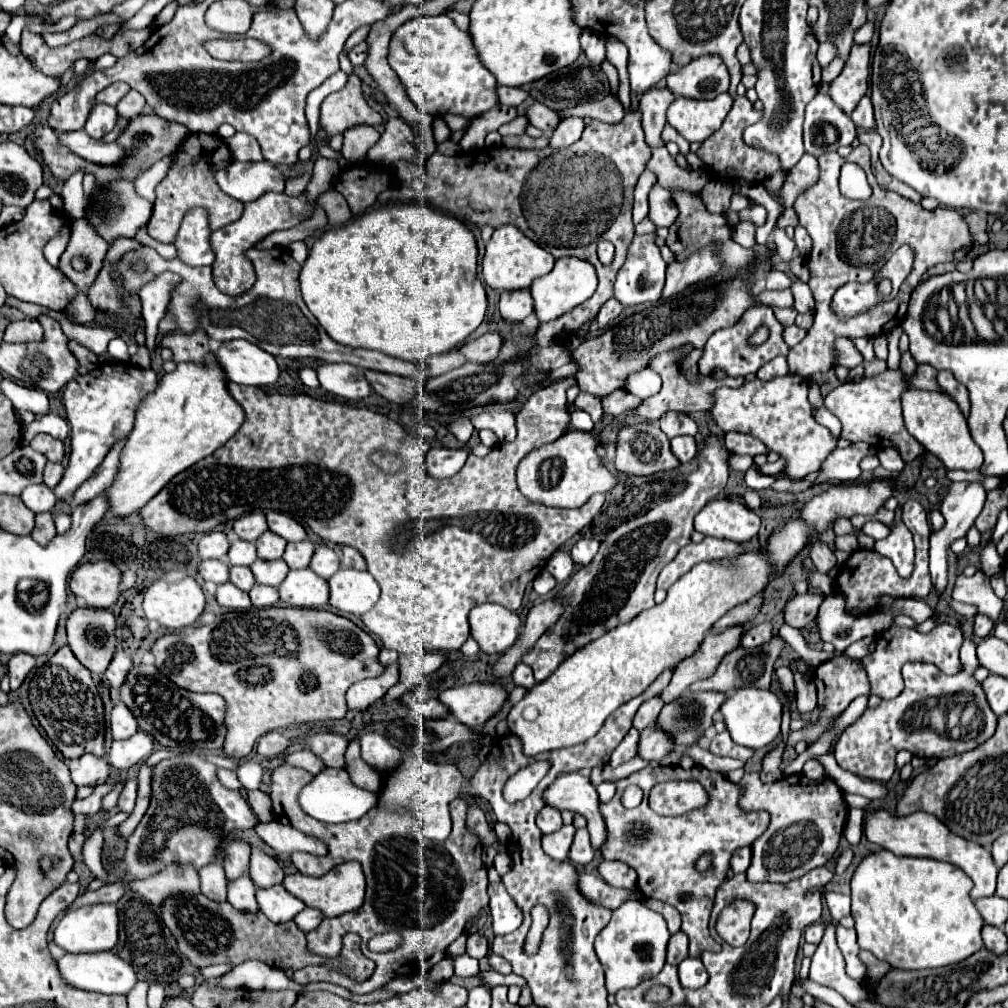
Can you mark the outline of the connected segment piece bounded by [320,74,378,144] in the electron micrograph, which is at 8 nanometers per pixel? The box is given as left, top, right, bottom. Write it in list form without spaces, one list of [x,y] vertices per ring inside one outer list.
[[[350,74],[344,90],[338,94],[330,94],[322,102],[320,130],[324,132],[324,138],[322,138],[324,144],[328,144],[332,136],[344,134],[352,126],[358,126],[358,124],[376,126],[378,124],[378,112],[372,110],[362,100],[360,84],[362,84],[360,78],[356,74]]]

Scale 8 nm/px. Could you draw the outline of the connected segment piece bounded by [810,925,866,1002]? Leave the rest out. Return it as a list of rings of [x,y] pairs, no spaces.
[[[828,926],[822,938],[822,948],[816,950],[812,956],[810,966],[810,980],[830,986],[836,992],[840,992],[848,1002],[856,1002],[866,998],[866,990],[862,986],[862,980],[854,980],[844,970],[844,958],[838,950],[836,942],[835,926]]]

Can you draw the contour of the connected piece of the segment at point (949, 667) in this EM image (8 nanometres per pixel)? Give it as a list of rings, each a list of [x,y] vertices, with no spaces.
[[[952,624],[936,626],[934,630],[930,630],[926,634],[912,630],[912,628],[898,628],[898,626],[884,630],[882,634],[878,634],[878,648],[874,650],[874,654],[870,654],[862,660],[864,668],[868,672],[870,692],[874,696],[880,696],[882,700],[896,698],[904,690],[904,680],[900,674],[900,668],[906,662],[930,662],[930,664],[938,666],[944,674],[956,674],[958,670],[962,670],[962,662],[958,658],[960,646],[962,646],[962,632],[960,632],[960,628],[956,628]]]

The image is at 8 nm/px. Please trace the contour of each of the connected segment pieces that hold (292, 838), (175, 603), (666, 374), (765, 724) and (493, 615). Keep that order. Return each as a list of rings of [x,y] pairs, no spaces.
[[[280,822],[270,824],[258,824],[256,834],[276,852],[276,854],[292,854],[292,852],[308,852],[316,856],[326,856],[328,846],[324,842],[318,842],[314,838],[308,838],[306,834],[300,834],[294,826],[286,826]]]
[[[186,576],[178,584],[156,580],[144,594],[144,612],[162,628],[180,630],[198,620],[204,610],[204,592],[198,582]]]
[[[686,344],[686,346],[680,348],[680,350],[664,352],[664,354],[660,354],[658,358],[652,360],[652,370],[656,370],[656,372],[662,376],[662,380],[664,380],[662,392],[656,394],[656,396],[652,396],[652,398],[648,398],[648,400],[644,400],[644,404],[638,406],[632,414],[638,414],[642,420],[654,424],[654,422],[658,422],[658,418],[660,418],[664,412],[670,412],[670,410],[674,410],[674,412],[684,412],[684,414],[688,414],[688,412],[696,412],[696,410],[704,410],[704,412],[706,412],[706,410],[710,410],[710,406],[714,406],[714,390],[716,390],[716,388],[722,388],[722,386],[738,388],[738,386],[742,386],[744,378],[712,380],[712,378],[704,378],[704,376],[700,376],[700,382],[690,384],[690,382],[680,374],[678,364],[676,364],[676,360],[682,358],[682,356],[684,356],[686,352],[690,352],[690,350],[692,350],[692,346]]]
[[[754,686],[750,688],[734,688],[728,692],[724,704],[720,706],[720,712],[724,716],[726,730],[730,732],[732,740],[740,746],[758,750],[776,740],[780,734],[780,718],[782,718],[782,702],[772,690],[758,690]]]
[[[480,604],[470,612],[470,630],[486,654],[506,652],[520,636],[520,618],[500,604]]]

